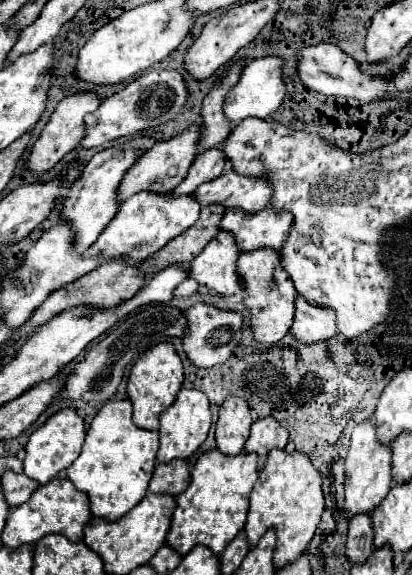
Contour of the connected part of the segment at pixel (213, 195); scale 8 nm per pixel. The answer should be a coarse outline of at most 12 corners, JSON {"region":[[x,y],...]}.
{"region":[[233,168],[193,194],[201,204],[237,206],[253,214],[273,196],[265,176]]}

